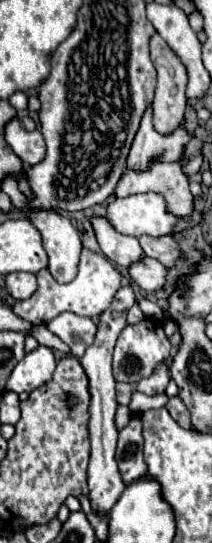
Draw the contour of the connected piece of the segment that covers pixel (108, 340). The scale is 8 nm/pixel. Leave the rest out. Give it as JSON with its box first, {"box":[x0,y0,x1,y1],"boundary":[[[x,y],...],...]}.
{"box":[80,286,136,512],"boundary":[[[122,286],[110,308],[102,312],[98,318],[98,332],[94,342],[88,346],[86,354],[82,356],[80,364],[84,366],[88,380],[90,380],[90,392],[92,392],[92,404],[90,404],[90,442],[92,442],[92,454],[90,454],[90,464],[88,464],[88,486],[90,486],[90,502],[94,512],[110,512],[110,508],[116,504],[120,494],[124,492],[126,484],[120,476],[114,452],[116,452],[116,440],[118,440],[118,428],[114,424],[116,416],[116,380],[112,376],[112,350],[116,344],[118,334],[126,326],[126,312],[130,306],[136,302],[136,294],[132,286]]]}

